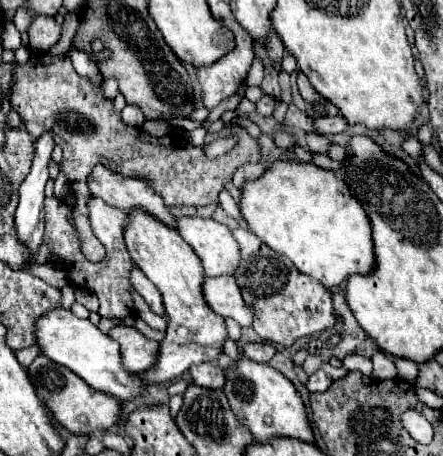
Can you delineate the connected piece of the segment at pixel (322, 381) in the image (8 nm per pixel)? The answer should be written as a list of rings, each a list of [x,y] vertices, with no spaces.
[[[319,369],[308,378],[306,388],[309,393],[324,392],[332,382],[333,380]]]

